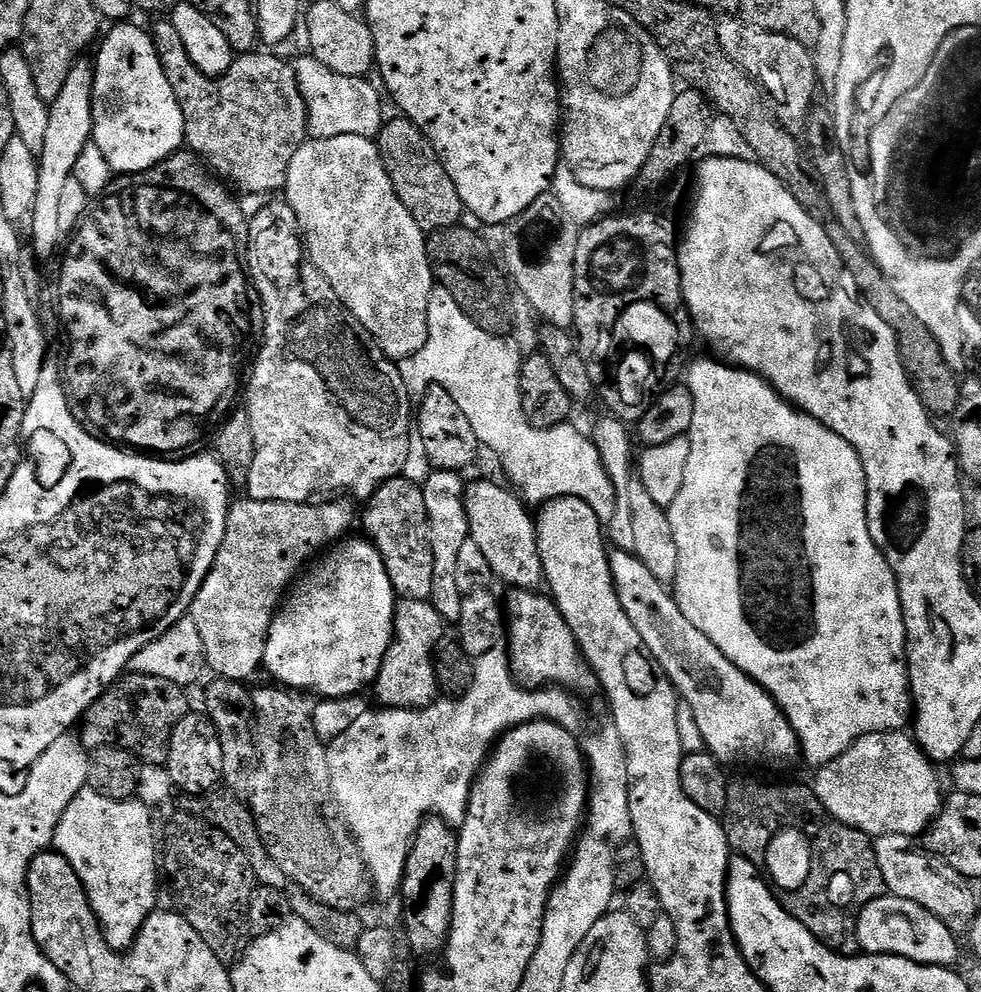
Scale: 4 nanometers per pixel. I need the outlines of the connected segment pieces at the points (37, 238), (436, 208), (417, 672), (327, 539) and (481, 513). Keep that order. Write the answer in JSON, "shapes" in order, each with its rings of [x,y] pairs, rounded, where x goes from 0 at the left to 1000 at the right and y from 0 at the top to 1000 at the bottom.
{"shapes":[[[[83,58],[77,61],[77,66],[71,71],[71,75],[67,78],[67,84],[63,86],[63,91],[59,95],[59,99],[55,99],[55,103],[49,106],[50,111],[50,122],[48,124],[47,143],[44,144],[43,153],[39,156],[41,163],[41,170],[39,171],[39,200],[35,204],[33,209],[33,216],[31,219],[31,225],[33,225],[33,246],[31,242],[31,250],[38,254],[41,258],[49,258],[57,250],[57,245],[63,241],[63,235],[59,228],[59,212],[63,208],[63,195],[67,193],[67,183],[74,181],[73,172],[75,167],[80,167],[80,159],[84,156],[84,151],[88,151],[88,147],[94,144],[94,128],[96,127],[96,107],[94,106],[94,96],[96,95],[96,79],[98,78],[98,70],[95,61],[90,58]]],[[[397,120],[392,124],[385,138],[385,148],[393,175],[398,175],[398,183],[402,183],[406,200],[410,200],[410,208],[418,212],[422,224],[426,224],[434,236],[466,229],[470,225],[469,217],[475,214],[471,200],[467,200],[467,188],[459,183],[459,175],[455,175],[455,167],[451,167],[434,135],[430,135],[422,123],[407,120]]],[[[414,603],[405,606],[400,647],[381,686],[381,695],[387,706],[385,708],[390,713],[433,714],[443,709],[449,697],[442,662],[452,646],[453,633],[455,627],[439,606]]],[[[246,502],[242,508],[240,505],[233,511],[230,538],[226,542],[222,563],[218,563],[218,571],[214,579],[210,579],[194,614],[194,624],[198,631],[202,631],[202,639],[206,643],[211,672],[217,673],[221,682],[253,688],[261,676],[266,676],[273,636],[292,598],[311,576],[310,568],[313,565],[321,566],[327,557],[337,553],[358,537],[355,536],[359,532],[358,510],[360,511],[351,502],[334,502],[329,506],[313,508],[263,506]]],[[[485,484],[474,491],[473,509],[478,541],[491,554],[505,584],[515,585],[519,594],[549,594],[555,589],[552,563],[548,558],[546,526],[543,517],[537,516],[535,505],[525,495],[517,496],[502,484]]]]}

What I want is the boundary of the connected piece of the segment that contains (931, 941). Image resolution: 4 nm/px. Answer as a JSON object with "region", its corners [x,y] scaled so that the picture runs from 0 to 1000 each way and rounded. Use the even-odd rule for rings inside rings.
{"region":[[[908,901],[896,903],[877,918],[873,941],[878,957],[886,964],[918,964],[937,972],[962,968],[967,974],[973,973],[979,964],[979,952],[971,936],[952,925],[948,917],[940,917],[940,913]]]}

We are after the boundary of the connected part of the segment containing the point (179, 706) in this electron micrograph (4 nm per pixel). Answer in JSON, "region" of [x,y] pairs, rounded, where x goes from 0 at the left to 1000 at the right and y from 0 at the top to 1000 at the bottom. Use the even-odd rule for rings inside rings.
{"region":[[[140,677],[123,680],[86,719],[80,734],[82,747],[91,756],[121,751],[146,769],[148,766],[151,770],[170,771],[177,732],[181,732],[181,728],[186,728],[186,724],[194,718],[192,702],[188,698],[191,697],[185,691],[169,683]]]}

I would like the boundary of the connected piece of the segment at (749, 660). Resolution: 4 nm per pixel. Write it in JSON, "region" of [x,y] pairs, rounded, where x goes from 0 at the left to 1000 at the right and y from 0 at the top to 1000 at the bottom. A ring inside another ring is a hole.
{"region":[[[730,361],[725,362],[709,364],[706,362],[699,375],[699,389],[707,401],[707,425],[700,439],[702,464],[699,466],[699,476],[695,485],[695,492],[691,495],[691,500],[687,502],[686,508],[679,512],[681,521],[683,522],[683,530],[687,534],[687,547],[691,550],[691,579],[689,580],[689,588],[687,590],[687,600],[691,611],[695,615],[695,619],[699,619],[700,625],[708,633],[716,635],[716,639],[720,639],[720,643],[724,643],[724,647],[728,647],[728,651],[732,651],[732,655],[736,655],[736,659],[740,659],[740,663],[744,663],[744,667],[748,667],[748,671],[752,671],[752,675],[756,675],[765,684],[776,690],[786,700],[787,707],[798,716],[800,724],[803,725],[805,732],[811,737],[819,769],[824,769],[828,773],[828,776],[835,776],[840,770],[850,768],[850,764],[854,764],[866,752],[871,752],[871,748],[875,748],[875,744],[879,744],[888,738],[916,738],[925,735],[928,727],[931,725],[932,707],[930,704],[930,693],[926,690],[926,636],[922,630],[922,620],[919,619],[919,607],[915,599],[915,591],[913,590],[913,584],[909,578],[908,571],[895,554],[891,542],[887,542],[887,530],[885,529],[885,519],[883,518],[883,510],[885,509],[883,478],[881,477],[879,466],[871,454],[871,450],[866,450],[866,446],[862,446],[862,442],[854,442],[854,438],[850,438],[850,433],[838,429],[838,425],[826,421],[822,416],[815,414],[815,412],[807,410],[798,399],[795,399],[787,392],[787,388],[782,383],[778,383],[775,379],[771,379],[758,371],[752,371],[741,365],[735,365]]]}

